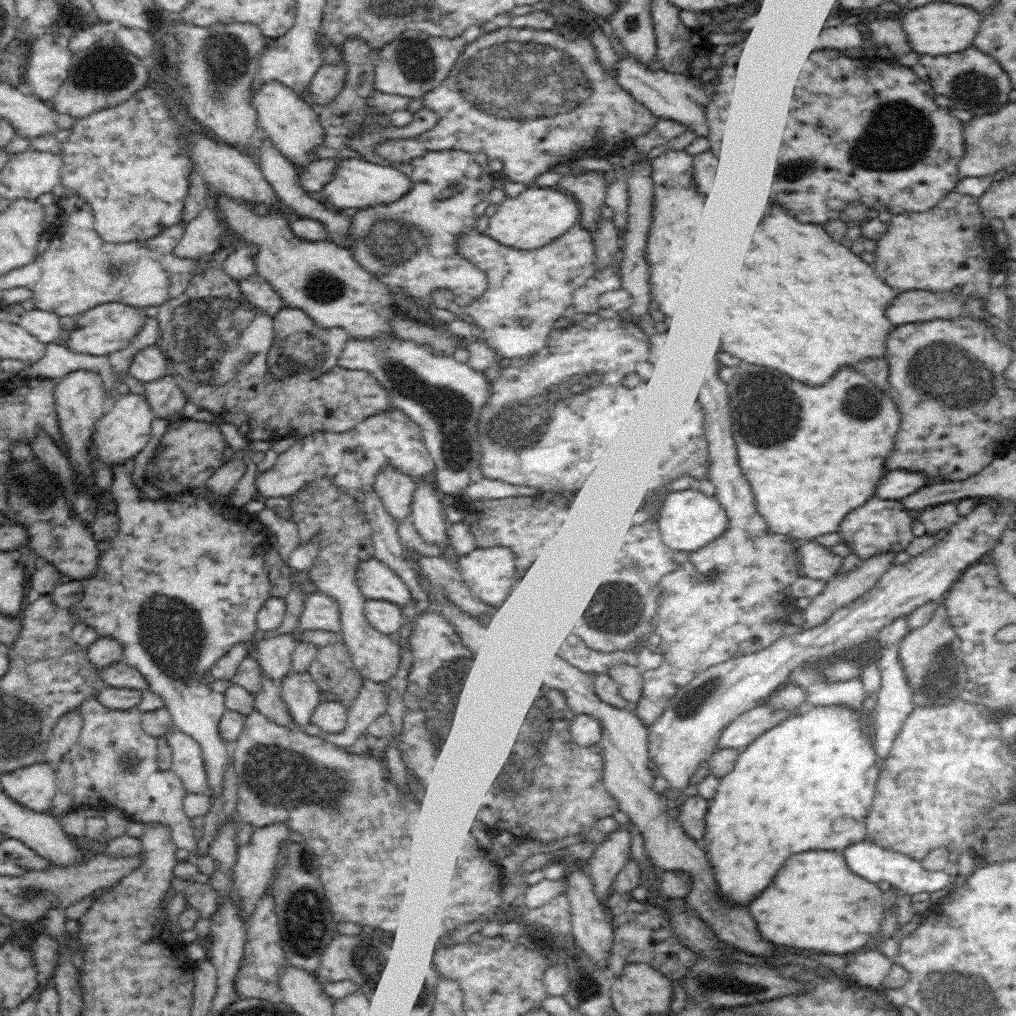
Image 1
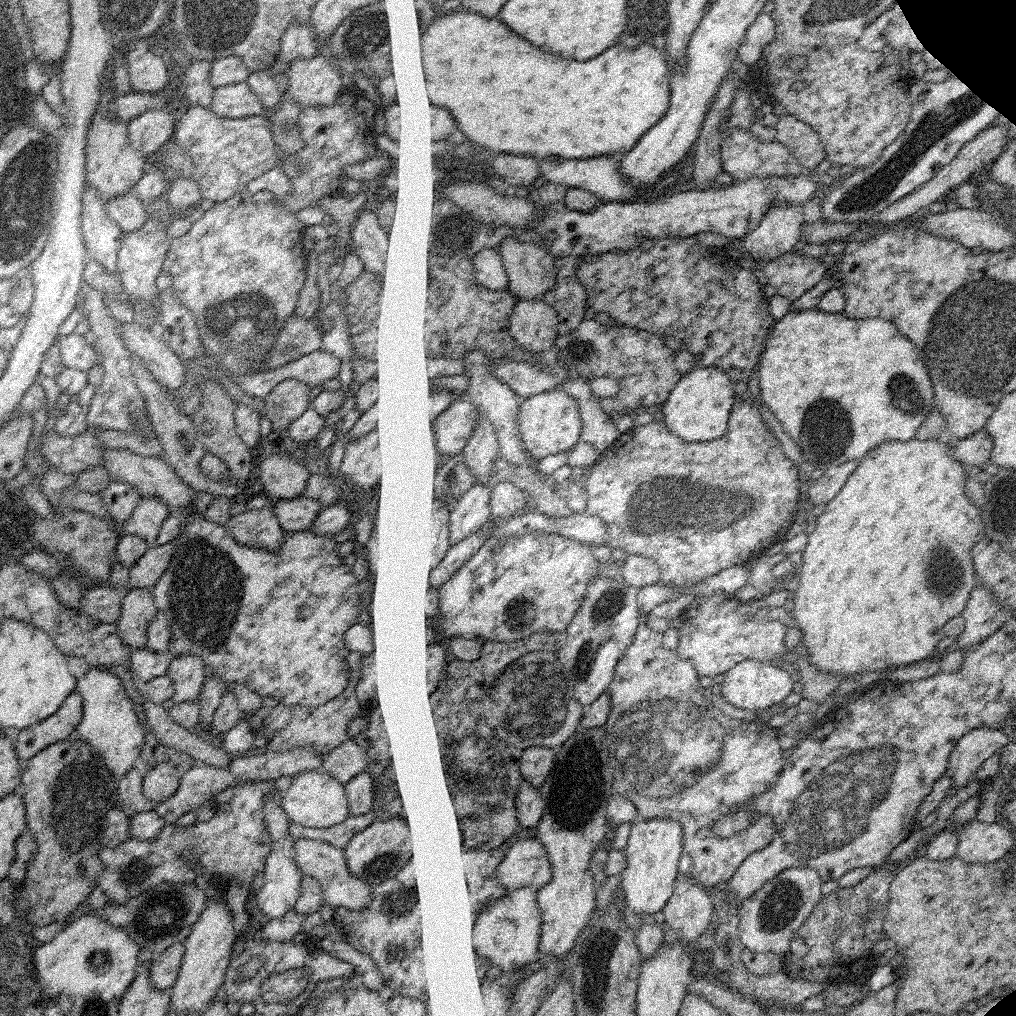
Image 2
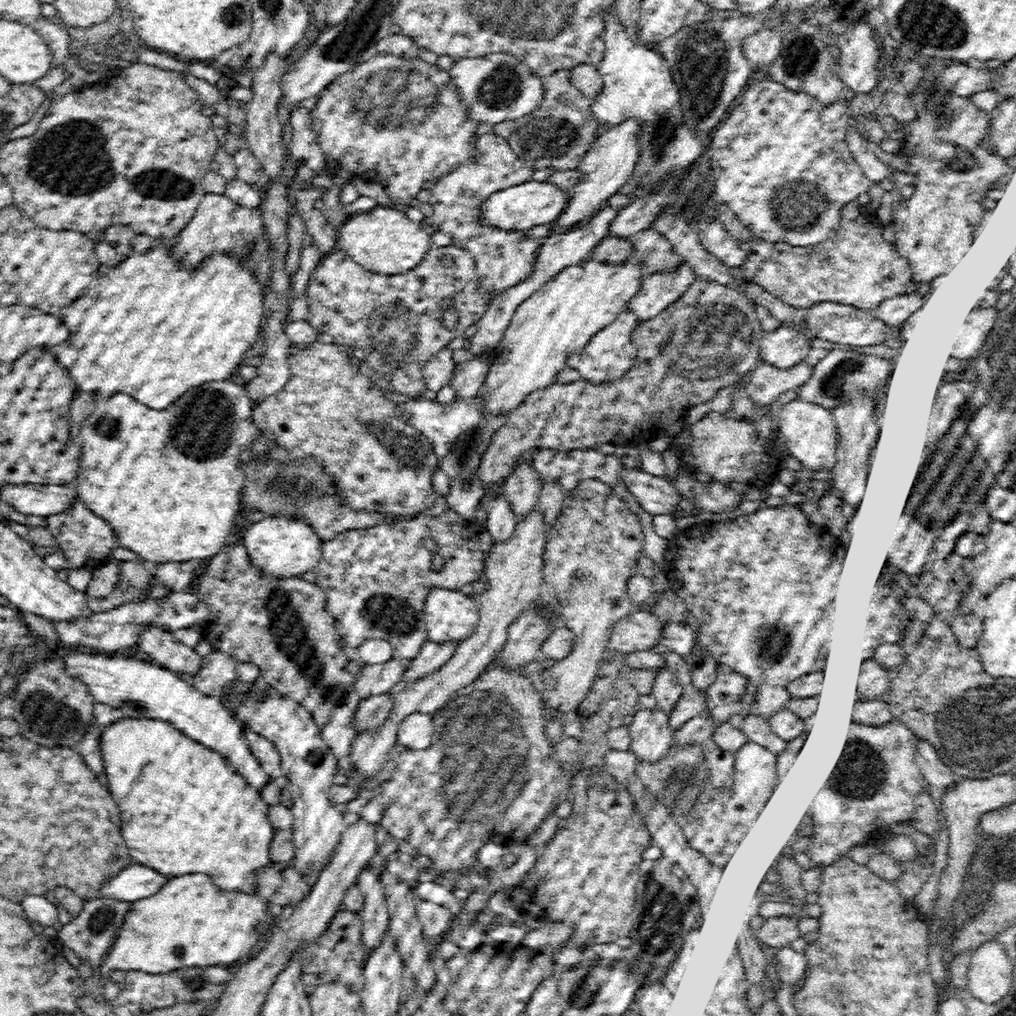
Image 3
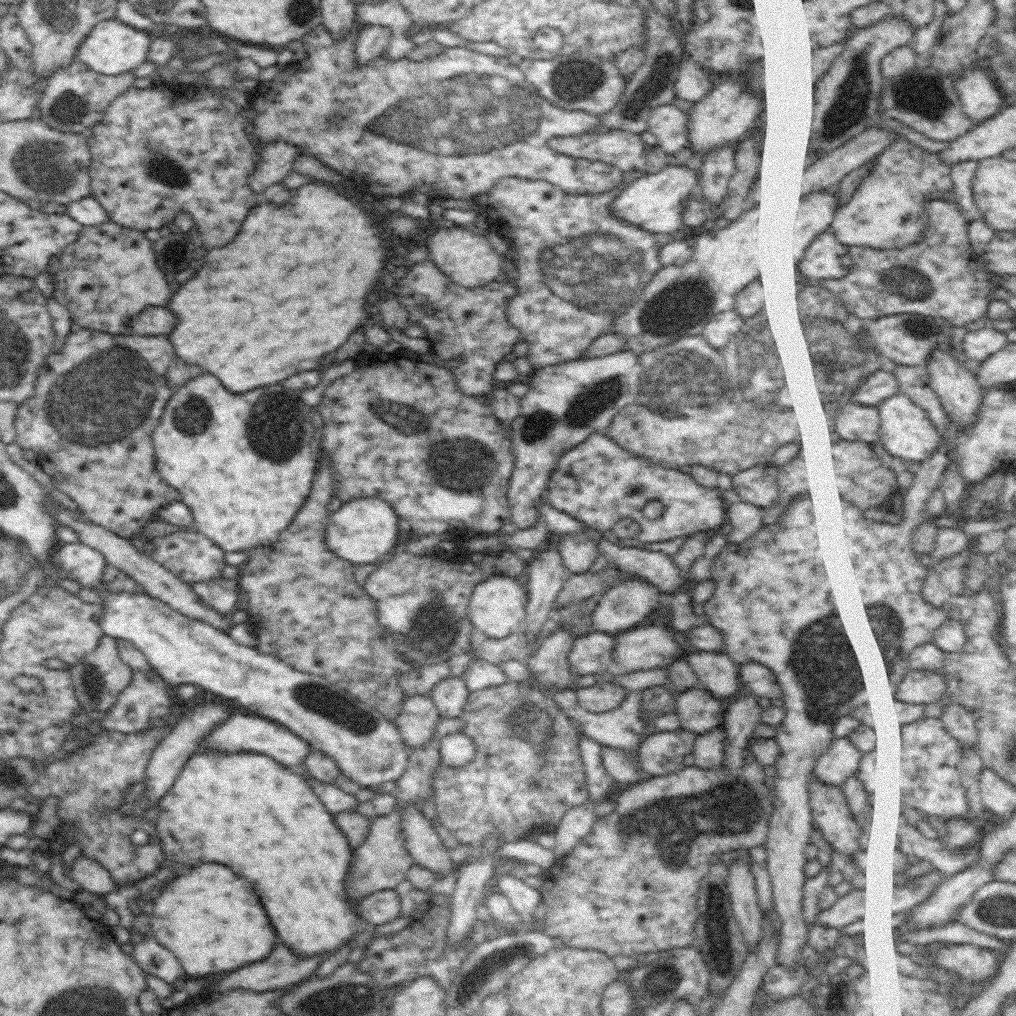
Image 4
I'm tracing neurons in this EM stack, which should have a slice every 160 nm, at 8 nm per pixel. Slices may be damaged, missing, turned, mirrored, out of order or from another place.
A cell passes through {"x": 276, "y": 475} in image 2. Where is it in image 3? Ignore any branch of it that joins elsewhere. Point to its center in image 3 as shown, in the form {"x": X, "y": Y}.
{"x": 650, "y": 730}

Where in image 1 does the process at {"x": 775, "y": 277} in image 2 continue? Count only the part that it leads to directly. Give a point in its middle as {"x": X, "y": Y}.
{"x": 879, "y": 526}

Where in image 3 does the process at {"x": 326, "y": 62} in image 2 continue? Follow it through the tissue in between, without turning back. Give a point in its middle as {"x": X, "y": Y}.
{"x": 337, "y": 1011}

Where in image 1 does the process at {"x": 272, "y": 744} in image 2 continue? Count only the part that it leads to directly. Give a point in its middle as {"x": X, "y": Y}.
{"x": 187, "y": 453}

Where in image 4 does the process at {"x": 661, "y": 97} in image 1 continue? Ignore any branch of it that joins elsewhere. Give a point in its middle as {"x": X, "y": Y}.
{"x": 277, "y": 161}

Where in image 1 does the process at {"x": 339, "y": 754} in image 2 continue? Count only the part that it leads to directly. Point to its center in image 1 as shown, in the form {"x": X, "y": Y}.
{"x": 164, "y": 399}

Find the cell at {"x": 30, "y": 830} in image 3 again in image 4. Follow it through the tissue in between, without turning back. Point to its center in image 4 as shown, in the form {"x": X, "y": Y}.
{"x": 95, "y": 779}

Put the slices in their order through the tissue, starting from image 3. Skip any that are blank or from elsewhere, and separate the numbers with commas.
3, 1, 4, 2

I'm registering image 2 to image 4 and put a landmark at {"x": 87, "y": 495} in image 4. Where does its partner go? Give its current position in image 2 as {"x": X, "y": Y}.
{"x": 930, "y": 254}

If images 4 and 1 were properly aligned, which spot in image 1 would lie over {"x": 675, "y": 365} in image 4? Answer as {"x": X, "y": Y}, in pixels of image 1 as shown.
{"x": 314, "y": 335}

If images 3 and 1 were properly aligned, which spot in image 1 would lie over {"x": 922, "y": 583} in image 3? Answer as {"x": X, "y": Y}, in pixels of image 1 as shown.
{"x": 57, "y": 576}

